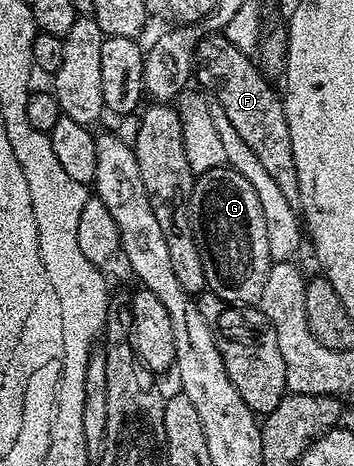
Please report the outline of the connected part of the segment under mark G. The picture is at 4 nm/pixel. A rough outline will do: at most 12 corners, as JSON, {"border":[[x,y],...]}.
{"border":[[197,175],[189,226],[208,292],[256,306],[271,260],[251,183]]}

